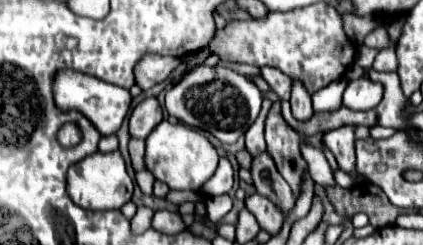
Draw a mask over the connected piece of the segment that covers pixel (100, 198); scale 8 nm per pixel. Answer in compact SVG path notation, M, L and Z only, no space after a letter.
M110 152L110 154L90 154L82 162L70 166L66 176L66 192L72 198L72 202L86 210L116 210L122 204L126 204L132 198L134 184L126 172L126 164L122 154Z

